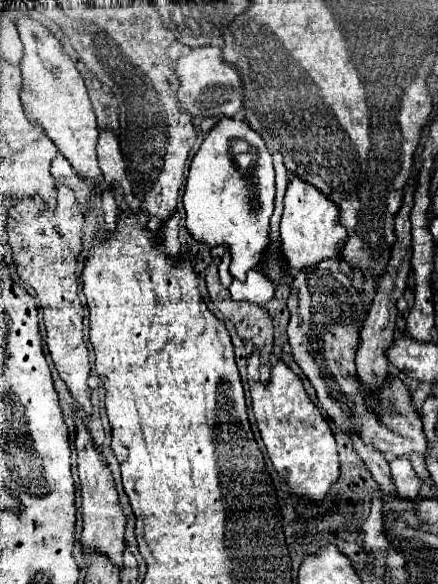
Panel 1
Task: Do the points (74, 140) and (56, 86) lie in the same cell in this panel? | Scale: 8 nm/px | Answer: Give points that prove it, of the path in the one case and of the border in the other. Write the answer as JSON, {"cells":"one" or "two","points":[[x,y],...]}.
{"cells":"one","points":[[69,142]]}

